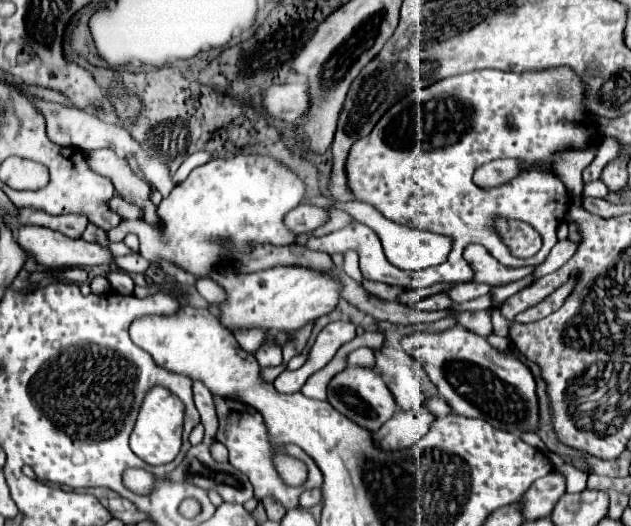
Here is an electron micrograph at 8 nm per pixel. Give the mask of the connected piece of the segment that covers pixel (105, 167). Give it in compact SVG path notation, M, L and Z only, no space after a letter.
M99 148L99 150L89 150L85 152L85 158L91 166L91 170L103 176L109 176L112 180L116 192L123 194L131 204L143 206L145 208L145 220L149 224L157 224L157 208L153 206L153 202L147 200L149 194L149 186L145 182L141 182L131 168L127 166L127 160L117 156L113 150L109 148Z

